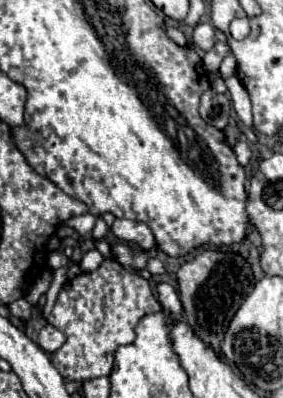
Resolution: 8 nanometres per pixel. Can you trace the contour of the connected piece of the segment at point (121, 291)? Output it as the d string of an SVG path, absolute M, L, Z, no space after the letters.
M104 259L96 271L80 273L62 287L48 323L66 335L66 343L50 355L50 361L66 381L88 381L110 375L116 347L132 343L136 323L160 309L146 279L126 271L116 259Z

